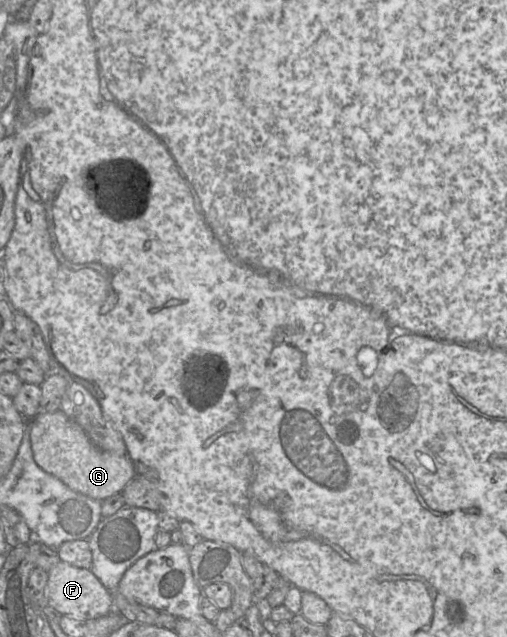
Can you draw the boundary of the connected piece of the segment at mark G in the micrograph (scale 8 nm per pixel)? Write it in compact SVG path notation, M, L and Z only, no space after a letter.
M63 411L38 414L34 419L26 421L31 421L31 446L36 464L71 490L103 501L121 493L136 477L134 464L127 455L99 449L87 433Z

